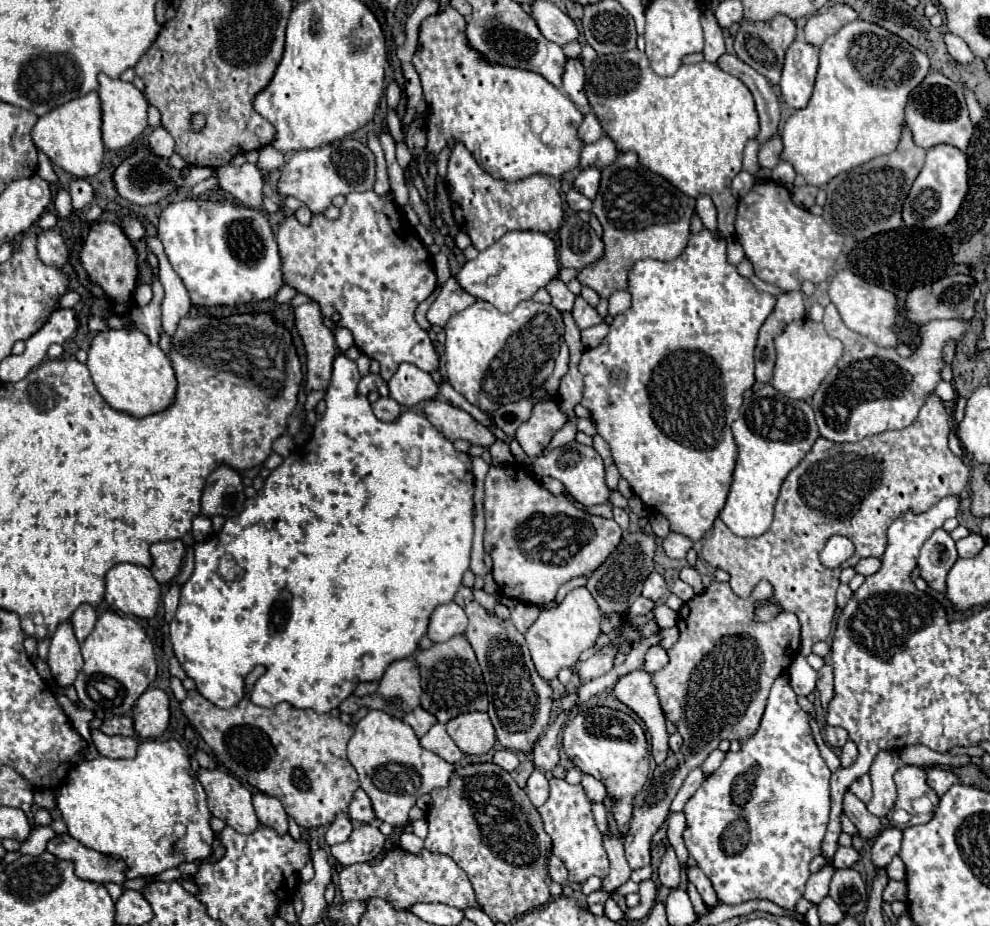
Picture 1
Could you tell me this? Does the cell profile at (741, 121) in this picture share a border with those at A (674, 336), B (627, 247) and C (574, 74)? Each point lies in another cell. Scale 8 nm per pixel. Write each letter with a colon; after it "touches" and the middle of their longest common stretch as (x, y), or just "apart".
A: touches (721, 235)
B: touches (658, 174)
C: touches (584, 91)

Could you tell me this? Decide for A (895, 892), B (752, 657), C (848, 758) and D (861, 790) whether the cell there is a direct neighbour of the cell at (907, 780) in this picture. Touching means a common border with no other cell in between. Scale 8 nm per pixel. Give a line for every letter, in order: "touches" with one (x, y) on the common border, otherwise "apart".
A: apart
B: apart
C: apart
D: apart

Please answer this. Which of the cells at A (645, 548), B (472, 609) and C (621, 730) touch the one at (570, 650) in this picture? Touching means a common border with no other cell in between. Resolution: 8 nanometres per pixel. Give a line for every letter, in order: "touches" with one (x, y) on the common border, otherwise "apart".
A: touches (594, 599)
B: touches (532, 661)
C: apart

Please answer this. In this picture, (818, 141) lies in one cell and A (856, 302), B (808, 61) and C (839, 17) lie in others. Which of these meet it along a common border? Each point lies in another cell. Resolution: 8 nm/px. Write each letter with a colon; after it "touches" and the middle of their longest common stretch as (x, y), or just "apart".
A: apart
B: touches (813, 84)
C: touches (837, 30)

